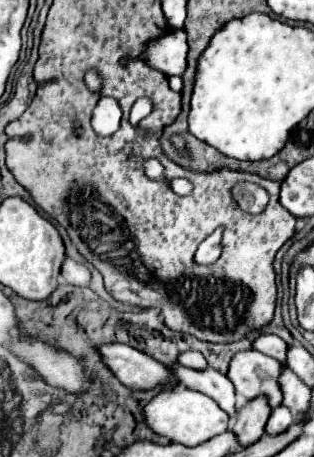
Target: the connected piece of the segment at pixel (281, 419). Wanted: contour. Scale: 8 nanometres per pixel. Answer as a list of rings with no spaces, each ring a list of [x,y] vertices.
[[[279,405],[279,409],[273,409],[273,413],[271,413],[269,421],[267,421],[265,431],[267,431],[269,435],[283,433],[283,431],[287,431],[287,427],[289,427],[293,421],[295,421],[295,419],[293,419],[293,413],[291,413],[285,405]]]

